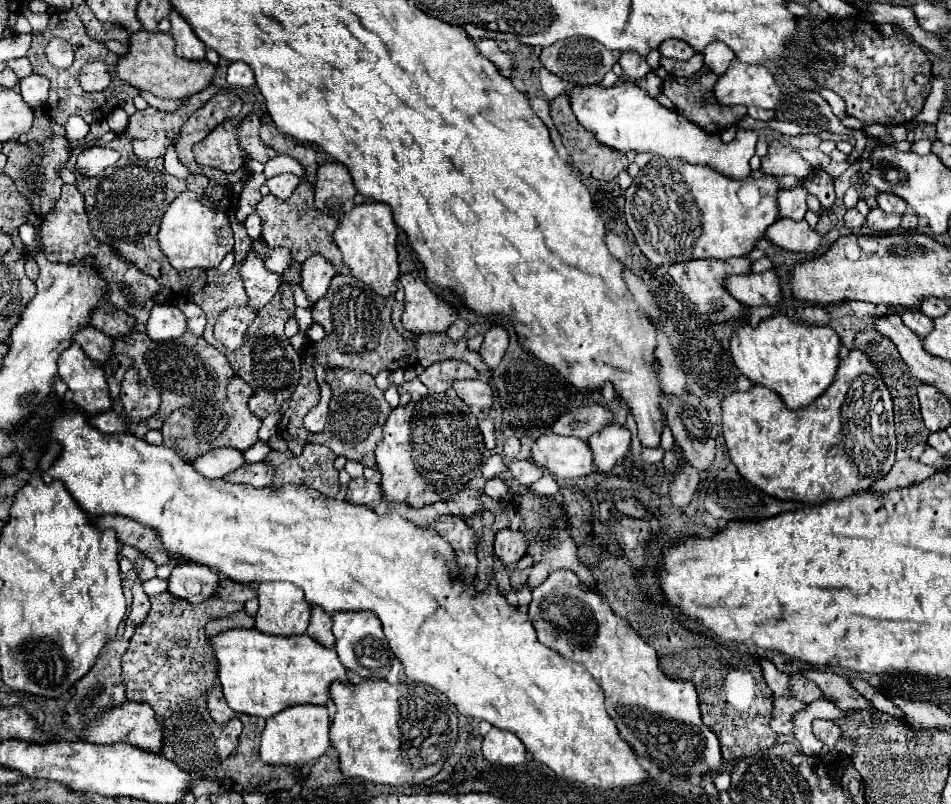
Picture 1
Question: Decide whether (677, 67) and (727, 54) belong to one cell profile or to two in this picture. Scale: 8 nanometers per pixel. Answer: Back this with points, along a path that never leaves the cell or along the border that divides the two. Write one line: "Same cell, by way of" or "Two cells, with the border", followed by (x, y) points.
Two cells, with the border (701, 53), (705, 64), (704, 70)

